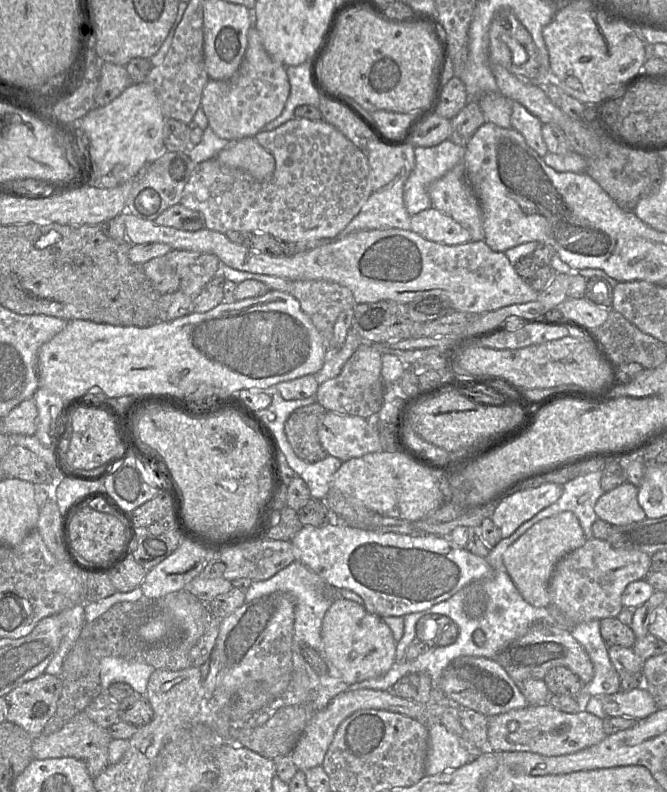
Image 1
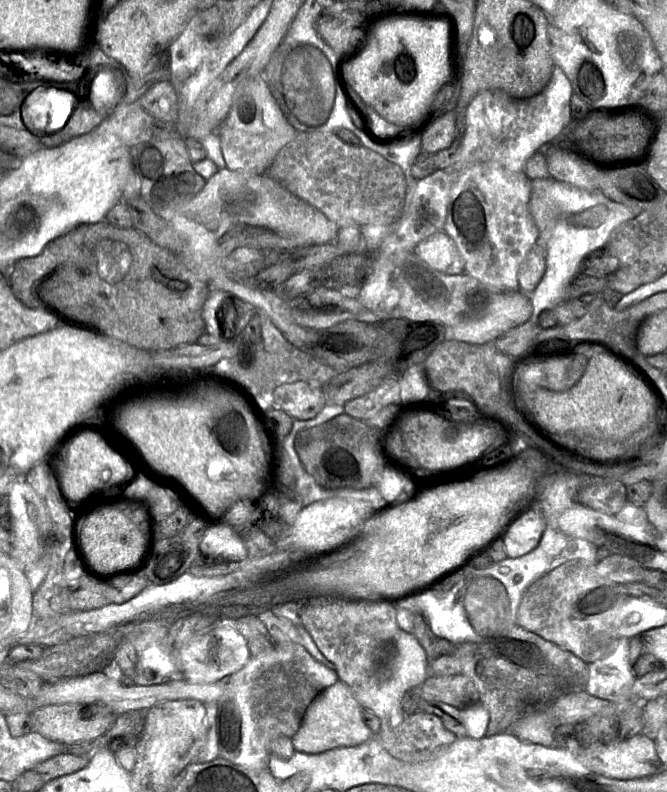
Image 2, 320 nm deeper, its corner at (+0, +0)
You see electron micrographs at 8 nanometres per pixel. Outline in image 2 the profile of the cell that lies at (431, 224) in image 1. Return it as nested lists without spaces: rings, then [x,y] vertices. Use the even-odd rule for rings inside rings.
[[[444,231],[420,242],[414,253],[428,266],[444,274],[457,275],[464,272],[464,260]]]

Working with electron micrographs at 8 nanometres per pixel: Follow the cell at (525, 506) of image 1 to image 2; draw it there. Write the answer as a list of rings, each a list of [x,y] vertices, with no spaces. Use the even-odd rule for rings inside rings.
[[[541,507],[528,511],[514,521],[503,539],[507,557],[518,558],[534,550],[545,528],[546,520]]]

